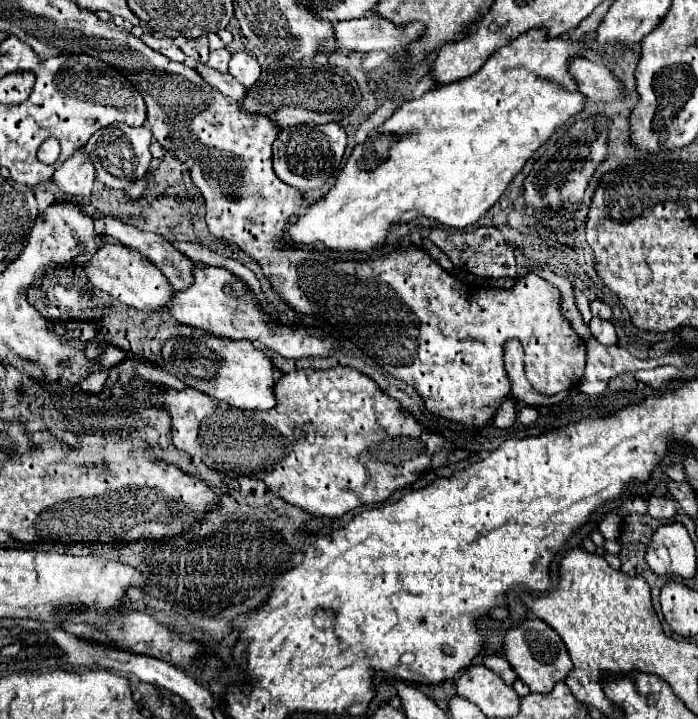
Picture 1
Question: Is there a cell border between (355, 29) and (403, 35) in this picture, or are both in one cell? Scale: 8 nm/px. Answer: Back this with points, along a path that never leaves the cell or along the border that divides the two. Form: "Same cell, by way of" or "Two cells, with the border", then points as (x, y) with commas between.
Same cell, by way of (379, 35)

